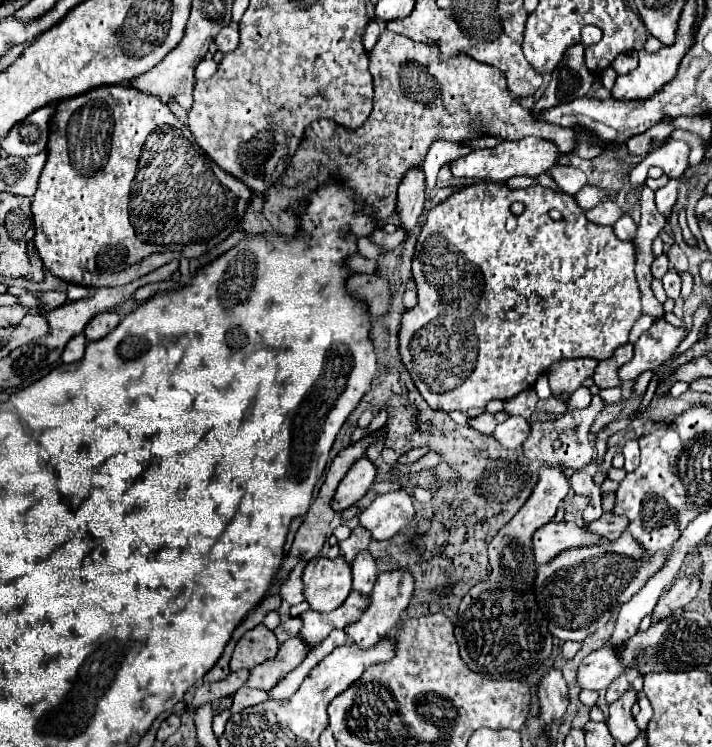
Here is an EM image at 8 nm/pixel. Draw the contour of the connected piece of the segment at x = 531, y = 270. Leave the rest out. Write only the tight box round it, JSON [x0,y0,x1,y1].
[399,182,641,412]

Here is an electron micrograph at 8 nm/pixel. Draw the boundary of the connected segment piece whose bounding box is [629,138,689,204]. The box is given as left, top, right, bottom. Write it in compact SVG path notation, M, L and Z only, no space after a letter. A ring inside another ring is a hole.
M667 140L665 144L661 144L657 150L649 152L643 162L631 172L631 198L629 198L629 204L635 204L637 200L633 198L635 194L635 188L645 180L645 174L651 166L659 166L663 168L663 172L669 176L669 178L679 178L683 174L683 170L687 168L689 164L689 146L681 140Z

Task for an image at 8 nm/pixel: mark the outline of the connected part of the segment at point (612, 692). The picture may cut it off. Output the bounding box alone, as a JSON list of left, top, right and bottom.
[605,676,629,704]

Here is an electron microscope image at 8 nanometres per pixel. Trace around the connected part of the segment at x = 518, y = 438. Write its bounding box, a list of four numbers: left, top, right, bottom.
[493,416,531,450]

